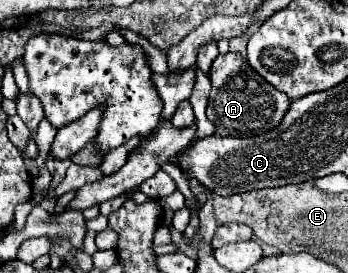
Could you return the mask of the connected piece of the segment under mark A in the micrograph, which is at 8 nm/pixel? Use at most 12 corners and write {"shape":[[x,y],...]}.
{"shape":[[240,53],[210,67],[220,137],[274,129],[288,97]]}

